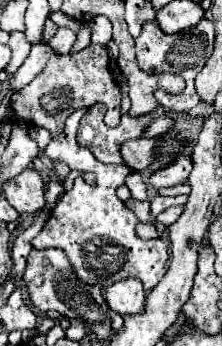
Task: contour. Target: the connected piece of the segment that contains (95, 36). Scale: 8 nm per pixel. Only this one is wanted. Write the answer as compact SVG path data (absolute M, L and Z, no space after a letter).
M94 17L88 27L92 29L92 43L98 43L98 45L106 45L110 39L112 39L112 25L110 25L110 19L108 17Z

